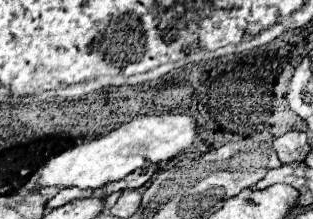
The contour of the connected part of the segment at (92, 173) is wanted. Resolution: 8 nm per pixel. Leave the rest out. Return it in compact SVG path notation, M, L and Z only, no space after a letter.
M159 114L159 116L139 116L123 126L119 126L117 130L103 134L97 138L97 148L91 148L91 142L73 146L57 156L53 156L51 160L47 160L41 168L39 168L39 178L37 178L37 186L39 188L47 188L47 186L63 186L63 188L101 188L109 182L121 180L127 174L131 174L133 170L145 168L149 164L163 164L171 158L175 158L177 154L181 154L183 150L187 150L197 132L195 132L197 124L191 116L185 114Z

